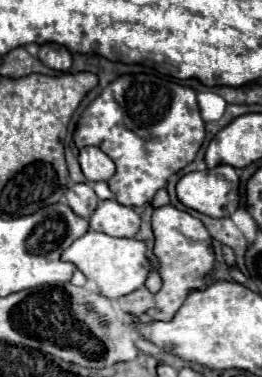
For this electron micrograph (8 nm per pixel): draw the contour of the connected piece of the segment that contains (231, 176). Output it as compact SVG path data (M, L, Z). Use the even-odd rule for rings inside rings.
M221 164L209 172L191 172L177 182L177 196L187 206L211 218L231 216L239 208L239 174Z

